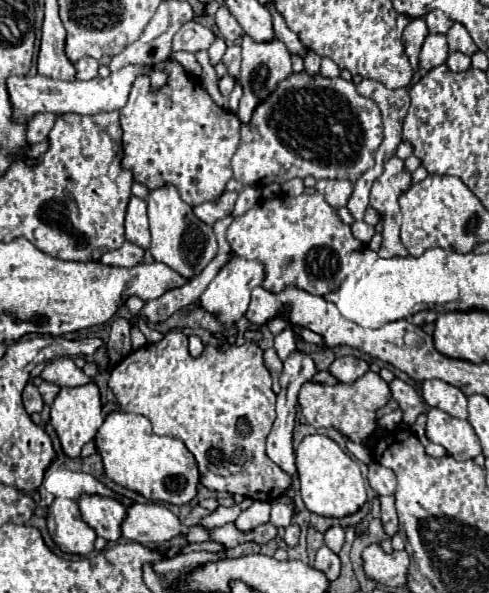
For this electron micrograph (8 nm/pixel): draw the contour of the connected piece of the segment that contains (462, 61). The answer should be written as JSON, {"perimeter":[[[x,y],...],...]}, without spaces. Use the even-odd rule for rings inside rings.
{"perimeter":[[[450,52],[446,64],[452,72],[464,72],[470,68],[470,56],[466,56],[462,52]]]}

